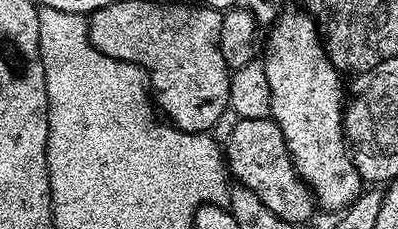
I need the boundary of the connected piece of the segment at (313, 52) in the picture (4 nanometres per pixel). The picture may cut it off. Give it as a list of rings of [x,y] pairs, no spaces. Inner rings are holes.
[[[285,16],[269,32],[269,53],[263,56],[267,86],[271,88],[269,114],[283,130],[293,165],[312,190],[316,207],[340,213],[361,195],[363,181],[350,153],[345,153],[342,73],[329,61],[318,33],[310,28],[301,28],[295,17]]]

